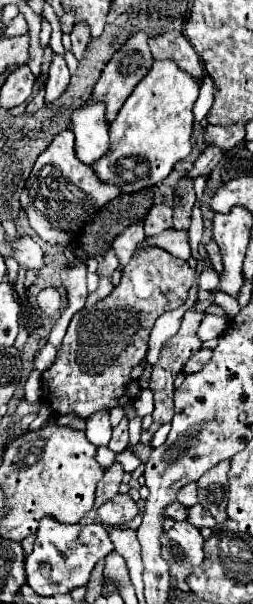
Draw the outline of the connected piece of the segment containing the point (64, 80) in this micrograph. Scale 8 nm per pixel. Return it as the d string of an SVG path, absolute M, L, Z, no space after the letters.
M54 56L52 64L50 64L50 74L46 80L46 96L44 96L44 104L54 104L64 90L68 88L70 82L70 72L66 68L66 62L62 56Z

